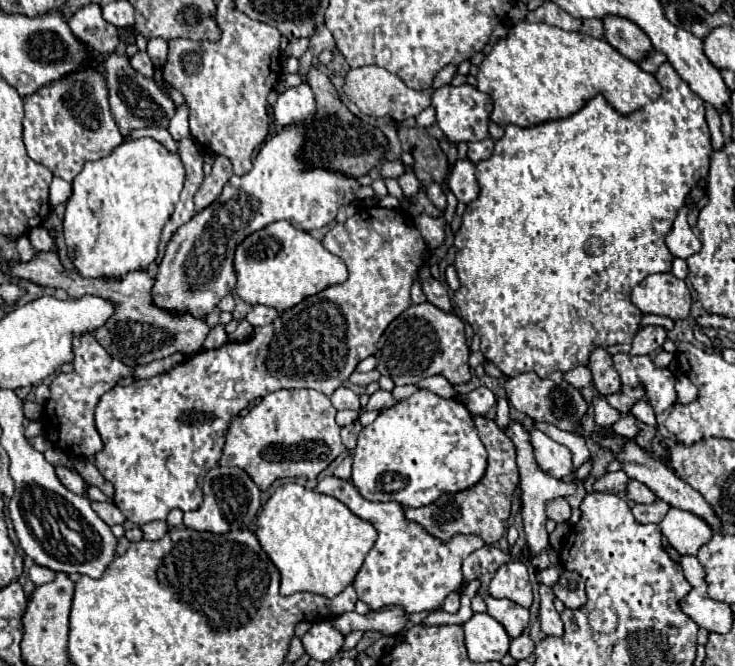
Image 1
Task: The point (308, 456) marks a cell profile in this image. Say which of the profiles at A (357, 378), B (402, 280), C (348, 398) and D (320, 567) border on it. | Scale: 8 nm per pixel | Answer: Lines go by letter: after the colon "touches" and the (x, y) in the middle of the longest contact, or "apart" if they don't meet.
A: apart
B: touches (298, 388)
C: touches (332, 404)
D: touches (293, 479)

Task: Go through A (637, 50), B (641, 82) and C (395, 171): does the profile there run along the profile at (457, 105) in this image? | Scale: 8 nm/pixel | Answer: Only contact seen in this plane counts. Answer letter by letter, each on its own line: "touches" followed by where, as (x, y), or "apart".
A: apart
B: touches (489, 100)
C: apart

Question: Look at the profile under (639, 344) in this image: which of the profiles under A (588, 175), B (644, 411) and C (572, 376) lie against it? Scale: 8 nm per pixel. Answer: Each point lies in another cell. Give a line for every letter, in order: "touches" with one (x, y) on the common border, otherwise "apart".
A: touches (635, 335)
B: apart
C: apart

